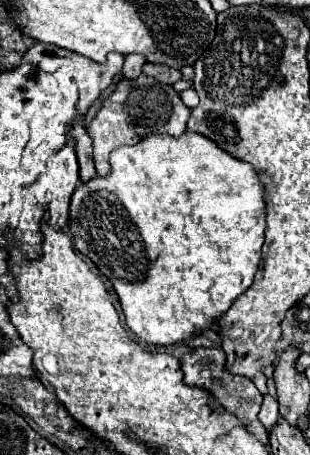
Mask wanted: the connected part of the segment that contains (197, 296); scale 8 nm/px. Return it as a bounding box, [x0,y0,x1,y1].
[69,132,267,346]

